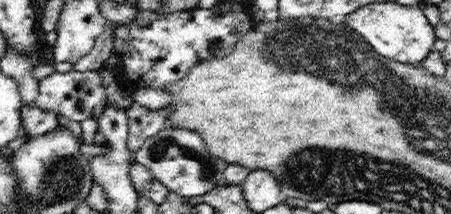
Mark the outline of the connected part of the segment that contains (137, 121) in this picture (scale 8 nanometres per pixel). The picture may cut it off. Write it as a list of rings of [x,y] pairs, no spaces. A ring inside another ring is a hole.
[[[134,102],[125,113],[129,118],[127,148],[131,152],[141,149],[149,137],[166,127],[168,110],[149,110]]]

